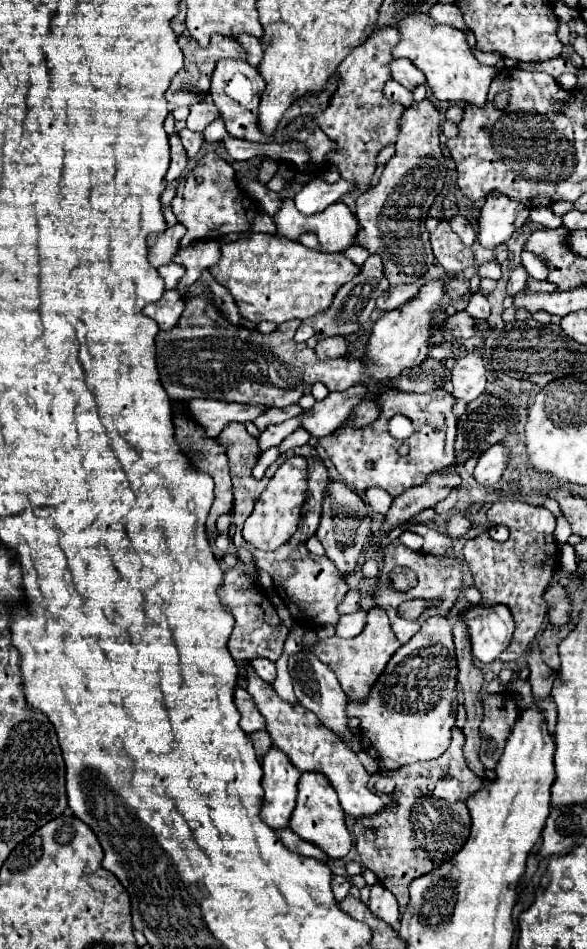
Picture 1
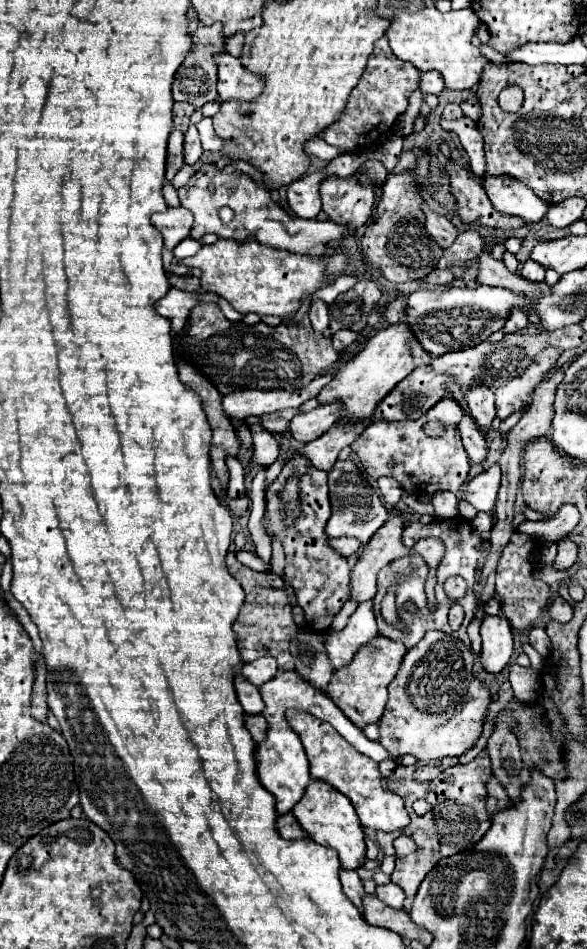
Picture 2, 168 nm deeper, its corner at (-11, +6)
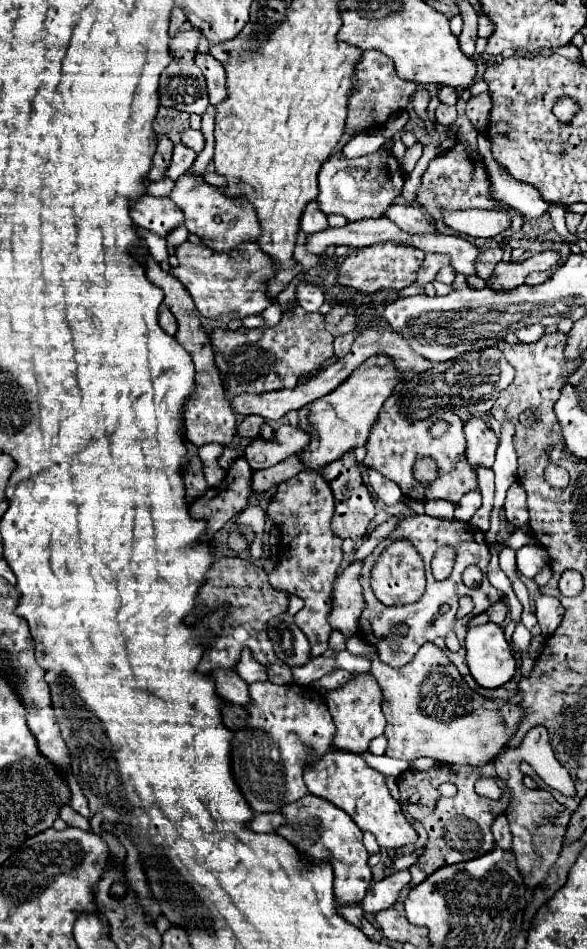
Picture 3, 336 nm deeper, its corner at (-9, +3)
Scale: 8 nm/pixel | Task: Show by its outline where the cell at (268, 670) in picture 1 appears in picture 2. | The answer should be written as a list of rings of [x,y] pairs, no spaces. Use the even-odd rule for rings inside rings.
[[[260,657],[252,663],[244,663],[242,665],[242,675],[254,683],[256,687],[264,685],[266,681],[270,681],[274,675],[278,673],[278,665],[274,661],[274,657]]]

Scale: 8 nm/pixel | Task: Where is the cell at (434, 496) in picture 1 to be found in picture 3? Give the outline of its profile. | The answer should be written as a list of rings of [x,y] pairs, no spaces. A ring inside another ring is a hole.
[[[362,560],[348,564],[346,570],[336,580],[336,588],[332,590],[332,614],[330,626],[340,630],[344,636],[352,636],[358,626],[358,618],[366,608],[362,586],[360,586],[360,570]]]

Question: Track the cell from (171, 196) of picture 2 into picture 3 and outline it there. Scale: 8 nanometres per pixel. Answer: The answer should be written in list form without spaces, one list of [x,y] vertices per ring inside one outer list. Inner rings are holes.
[[[164,176],[160,182],[150,182],[150,184],[148,184],[148,194],[156,196],[156,198],[164,198],[164,196],[170,196],[170,192],[172,192],[174,184],[176,184],[176,182],[174,182],[172,178]]]

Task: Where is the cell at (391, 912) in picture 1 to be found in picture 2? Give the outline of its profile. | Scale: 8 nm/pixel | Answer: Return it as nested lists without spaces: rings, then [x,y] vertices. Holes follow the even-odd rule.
[[[388,883],[388,885],[378,885],[376,887],[376,897],[382,899],[386,905],[394,907],[394,909],[402,909],[402,903],[404,903],[404,891],[394,885],[394,883]]]

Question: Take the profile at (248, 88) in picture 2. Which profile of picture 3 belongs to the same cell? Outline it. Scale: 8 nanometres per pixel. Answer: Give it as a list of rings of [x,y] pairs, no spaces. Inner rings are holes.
[[[198,54],[196,56],[196,64],[202,68],[202,72],[206,76],[210,104],[216,106],[224,98],[228,98],[228,90],[226,90],[226,70],[224,70],[224,66],[216,58],[212,58],[210,54]]]

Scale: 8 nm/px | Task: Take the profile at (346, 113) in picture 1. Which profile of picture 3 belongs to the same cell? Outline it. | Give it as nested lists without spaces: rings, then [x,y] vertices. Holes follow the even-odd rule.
[[[366,50],[360,64],[356,66],[356,88],[352,90],[352,98],[348,100],[346,132],[358,134],[364,128],[364,124],[384,124],[386,118],[390,118],[396,110],[406,110],[414,94],[416,84],[410,80],[402,80],[396,74],[394,64],[388,56],[384,56],[380,50]],[[356,124],[360,124],[360,128]]]

